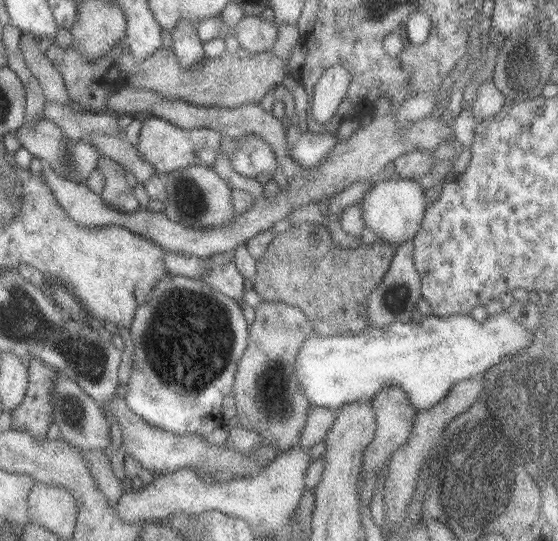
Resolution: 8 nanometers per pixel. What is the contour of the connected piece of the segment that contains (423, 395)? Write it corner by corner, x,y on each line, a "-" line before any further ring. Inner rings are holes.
504,310
478,323
468,315
423,316
420,321
394,321
380,328
366,327
353,335
318,336
311,334
299,348
294,372
300,390
312,407
338,409
352,401
368,402
381,389
397,386
405,392
415,409
433,407
444,398
453,384
476,376
505,358
530,345
532,335
516,324

